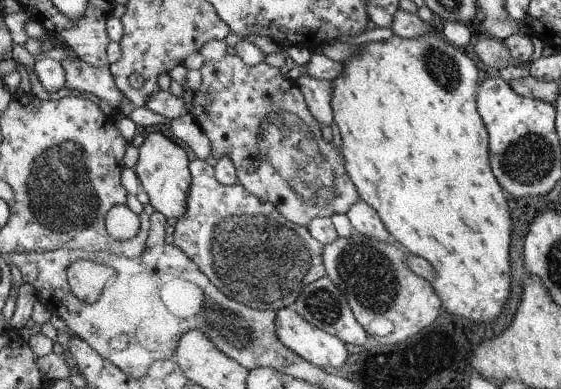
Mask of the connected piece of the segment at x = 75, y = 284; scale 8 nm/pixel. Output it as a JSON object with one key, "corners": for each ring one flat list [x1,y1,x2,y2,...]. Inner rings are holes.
{"corners":[[76,259,67,268,67,283,73,295,85,304,92,305,102,293,104,286,117,271,93,259]]}

